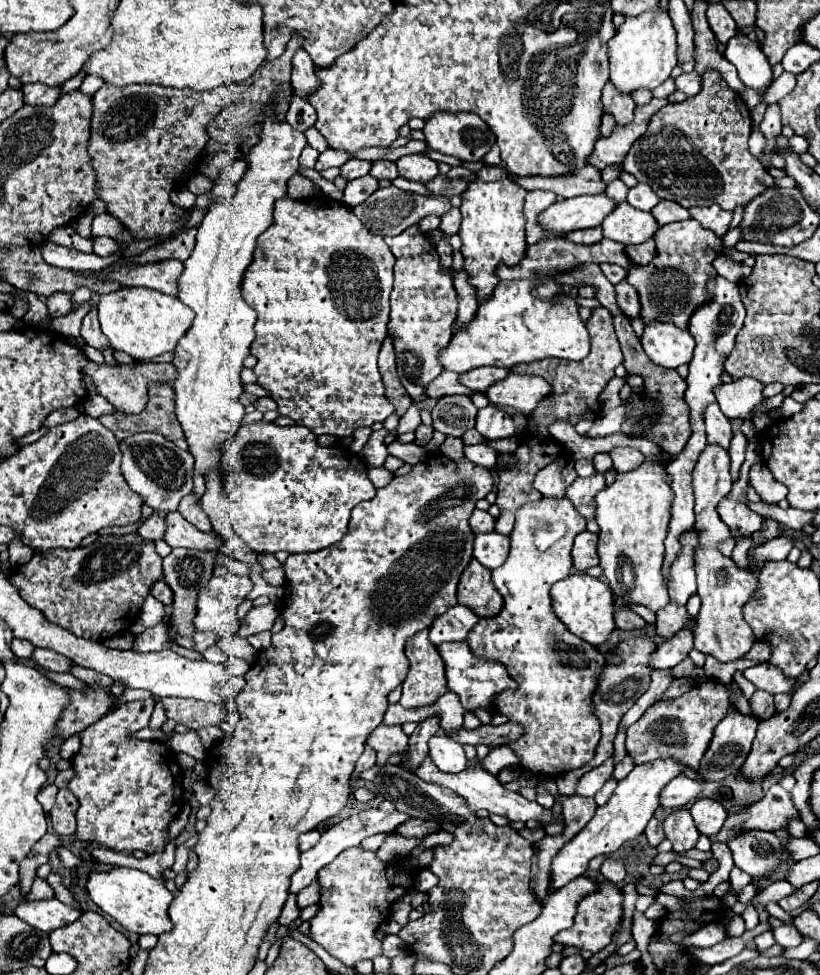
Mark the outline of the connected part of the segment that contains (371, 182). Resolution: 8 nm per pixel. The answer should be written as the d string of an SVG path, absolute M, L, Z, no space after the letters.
M364 175L364 177L358 177L354 181L350 181L344 189L344 203L348 207L354 207L354 205L360 205L364 199L368 199L374 191L378 189L378 179L372 177L372 175Z

